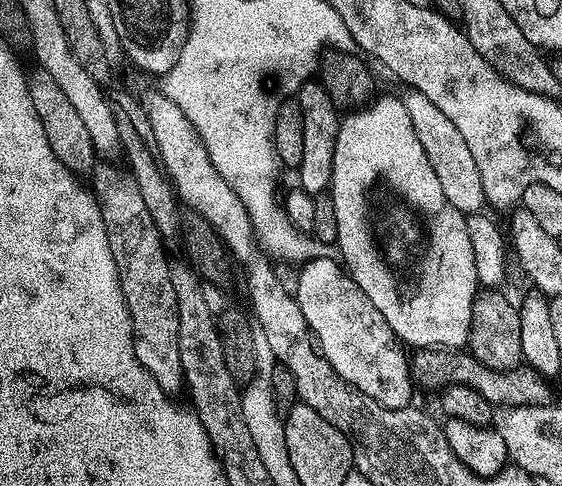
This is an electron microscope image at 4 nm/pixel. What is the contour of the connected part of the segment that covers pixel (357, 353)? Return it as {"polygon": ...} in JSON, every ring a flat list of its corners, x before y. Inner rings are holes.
{"polygon":[[319,256,305,263,299,269,302,271,298,274,298,290,296,289,300,312,304,312,304,320,310,326,310,331,316,332,321,341,322,357,328,360,328,364,332,364,334,371,343,380,352,384,352,388,364,392,364,396,376,400,376,404,393,410,411,405,413,398,410,397,416,393,416,387,410,377,407,347,398,341,388,320,380,316,380,308,376,308,376,304,372,304,372,300,364,296,364,292,335,259,334,262,330,258]]}

